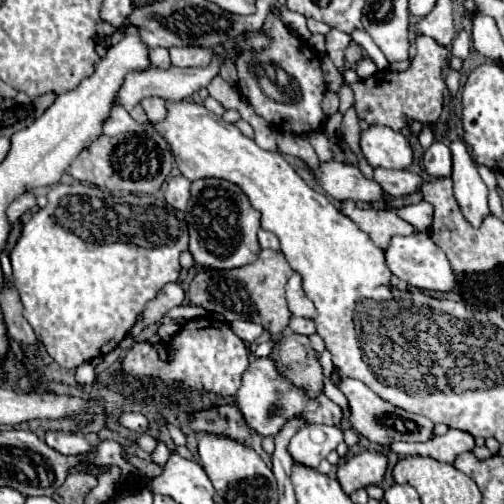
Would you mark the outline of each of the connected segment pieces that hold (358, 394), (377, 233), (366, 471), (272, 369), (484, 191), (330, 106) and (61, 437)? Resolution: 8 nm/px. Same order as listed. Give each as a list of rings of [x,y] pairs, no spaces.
[[[340,380],[340,390],[346,394],[350,402],[350,424],[356,432],[360,432],[364,438],[368,438],[374,444],[390,446],[390,442],[402,440],[402,442],[426,442],[434,436],[434,422],[430,418],[406,412],[402,408],[396,408],[382,400],[378,394],[374,394],[366,384],[360,380]]]
[[[342,202],[342,212],[354,220],[358,224],[358,228],[362,232],[366,232],[372,242],[386,250],[386,246],[390,246],[390,238],[392,236],[406,236],[406,234],[414,234],[414,226],[410,226],[410,222],[402,220],[396,212],[392,210],[360,210],[354,202]]]
[[[366,450],[344,464],[338,464],[336,474],[340,486],[346,494],[352,494],[358,488],[366,488],[372,484],[380,484],[388,470],[388,454],[384,450]]]
[[[252,358],[250,360],[250,366],[242,374],[242,384],[234,400],[236,400],[234,404],[246,418],[248,426],[260,436],[276,436],[278,430],[282,430],[282,426],[290,422],[290,418],[304,416],[312,408],[312,400],[306,398],[306,392],[294,386],[288,378],[282,378],[282,374],[278,374],[278,368],[274,366],[272,358]]]
[[[454,140],[450,144],[452,150],[452,160],[454,160],[454,170],[452,170],[452,180],[454,180],[454,198],[462,210],[462,216],[478,228],[484,218],[490,216],[488,208],[488,188],[482,182],[476,162],[468,154],[468,148],[462,140]]]
[[[326,92],[324,100],[322,100],[322,110],[326,112],[326,116],[332,116],[338,110],[338,94],[336,92]]]
[[[48,430],[46,444],[62,454],[88,454],[92,450],[92,446],[82,434],[62,432],[62,430]]]

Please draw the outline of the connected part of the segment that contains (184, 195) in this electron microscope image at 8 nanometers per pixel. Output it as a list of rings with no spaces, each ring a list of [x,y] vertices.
[[[184,176],[170,178],[164,196],[166,196],[166,202],[176,210],[186,210],[186,204],[190,200],[190,180]]]

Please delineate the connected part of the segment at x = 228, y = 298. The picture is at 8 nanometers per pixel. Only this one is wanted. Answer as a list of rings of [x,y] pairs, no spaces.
[[[262,250],[260,258],[248,266],[234,270],[198,270],[188,288],[188,298],[192,306],[202,306],[208,312],[222,314],[228,322],[250,320],[264,326],[266,332],[278,336],[288,326],[292,314],[286,306],[284,286],[294,274],[282,252]]]

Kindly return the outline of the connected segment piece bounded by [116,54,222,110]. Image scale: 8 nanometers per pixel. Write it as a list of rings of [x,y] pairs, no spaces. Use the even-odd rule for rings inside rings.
[[[212,54],[212,62],[204,68],[168,68],[168,70],[158,70],[158,68],[148,68],[146,72],[130,72],[118,92],[118,106],[124,106],[126,110],[132,110],[142,98],[150,98],[150,96],[160,96],[164,100],[186,100],[192,94],[196,94],[200,88],[206,88],[210,84],[210,80],[214,76],[218,76],[220,72],[220,56]]]

